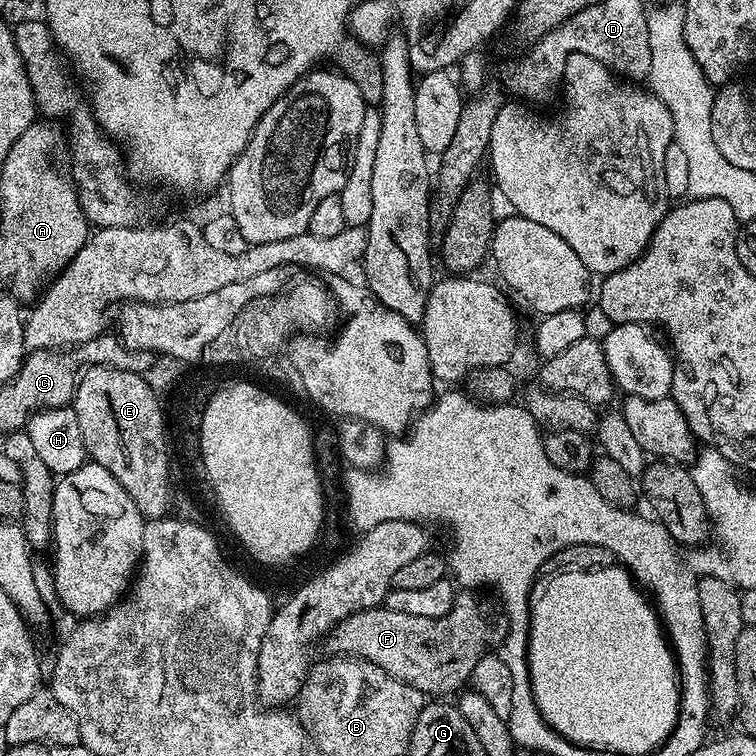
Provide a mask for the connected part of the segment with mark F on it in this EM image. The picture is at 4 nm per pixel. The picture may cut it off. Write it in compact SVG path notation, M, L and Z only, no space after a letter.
M472 590L457 593L451 610L438 618L405 614L390 610L387 606L358 611L329 630L322 642L324 654L351 655L368 660L396 680L414 686L425 696L444 698L447 697L444 696L446 694L453 695L465 687L474 674L474 666L478 666L478 658L482 658L489 651L488 639L491 638L492 632L503 633L506 628L505 613L495 603L492 605L490 601L479 600L476 596L479 595Z

